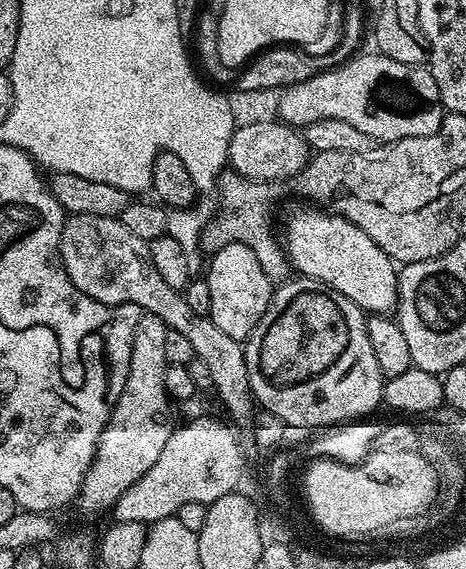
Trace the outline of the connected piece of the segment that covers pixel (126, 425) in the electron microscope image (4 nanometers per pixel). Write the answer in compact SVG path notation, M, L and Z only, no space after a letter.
M142 314L135 326L131 342L131 362L121 394L112 401L109 419L97 443L97 452L81 483L79 504L93 512L112 509L119 498L159 459L171 431L169 406L164 388L166 363L163 341L166 340L165 323L159 318Z

